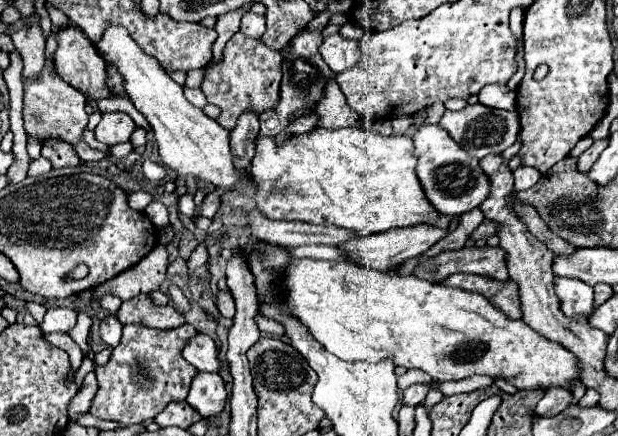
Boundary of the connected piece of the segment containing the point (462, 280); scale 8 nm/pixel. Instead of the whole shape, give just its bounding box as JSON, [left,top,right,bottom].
[443,274,521,320]

